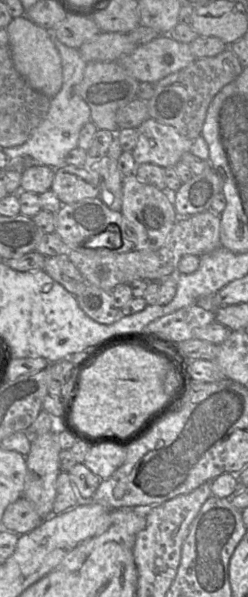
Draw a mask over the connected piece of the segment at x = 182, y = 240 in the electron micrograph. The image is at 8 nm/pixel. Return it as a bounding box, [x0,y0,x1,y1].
[35,210,222,291]

